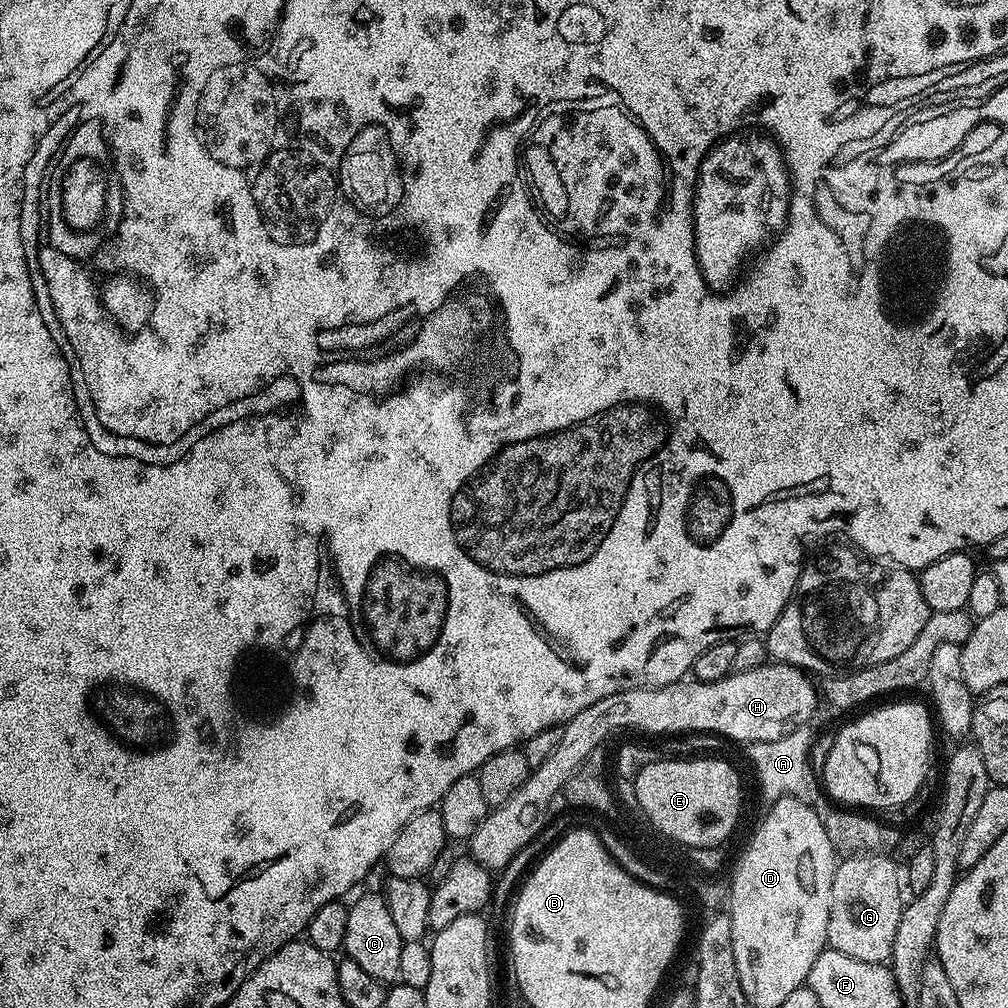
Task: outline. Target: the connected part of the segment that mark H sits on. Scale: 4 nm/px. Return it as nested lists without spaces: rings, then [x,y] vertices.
[[[767,662],[754,669],[741,672],[731,671],[718,682],[702,682],[695,678],[685,678],[676,684],[667,684],[661,688],[622,690],[618,694],[610,694],[610,698],[601,698],[598,702],[594,702],[594,706],[586,706],[586,710],[574,712],[572,719],[563,725],[562,742],[558,742],[554,754],[550,754],[550,758],[546,758],[542,766],[531,769],[526,782],[522,782],[522,786],[518,786],[518,790],[514,790],[514,794],[510,794],[506,802],[491,809],[488,817],[478,826],[478,830],[474,830],[474,834],[470,837],[471,859],[489,870],[506,867],[543,830],[544,823],[547,822],[552,812],[552,802],[563,793],[572,772],[578,770],[594,746],[604,744],[607,737],[611,736],[612,732],[618,730],[621,725],[636,724],[637,730],[645,734],[651,734],[651,732],[684,732],[680,734],[717,732],[718,735],[725,736],[728,740],[741,740],[741,745],[744,746],[758,742],[774,742],[790,734],[790,730],[805,727],[809,723],[808,719],[815,714],[818,688],[817,685],[816,688],[812,685],[812,680],[813,677],[802,668],[795,668],[790,664]]]

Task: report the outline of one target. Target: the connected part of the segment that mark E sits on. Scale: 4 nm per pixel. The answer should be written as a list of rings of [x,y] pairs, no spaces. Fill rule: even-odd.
[[[656,758],[653,759],[650,766],[646,766],[646,770],[638,773],[634,783],[643,818],[656,820],[656,825],[659,828],[666,829],[666,832],[672,836],[680,836],[684,842],[689,844],[705,844],[707,848],[723,845],[723,840],[735,830],[736,823],[740,820],[740,780],[738,777],[732,776],[732,768],[724,760],[660,760],[660,758]]]

